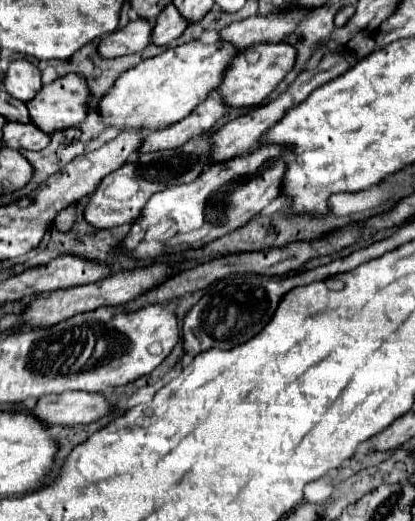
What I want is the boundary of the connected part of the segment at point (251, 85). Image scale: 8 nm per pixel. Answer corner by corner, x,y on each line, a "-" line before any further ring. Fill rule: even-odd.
287,42
255,44
237,54
237,60
233,60
233,64
229,66
229,72
225,72
225,78
217,88
217,94
229,106
259,106
287,76
287,72
295,66
295,58
297,58
297,48

